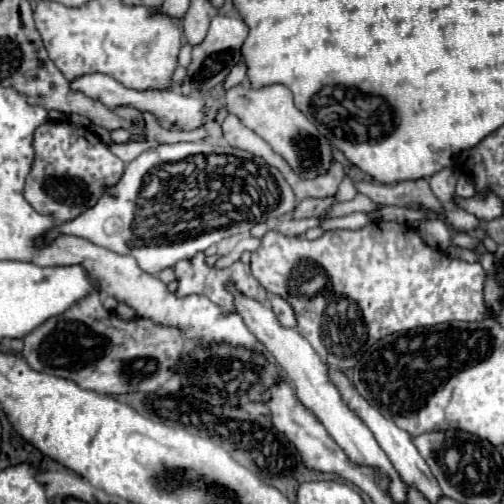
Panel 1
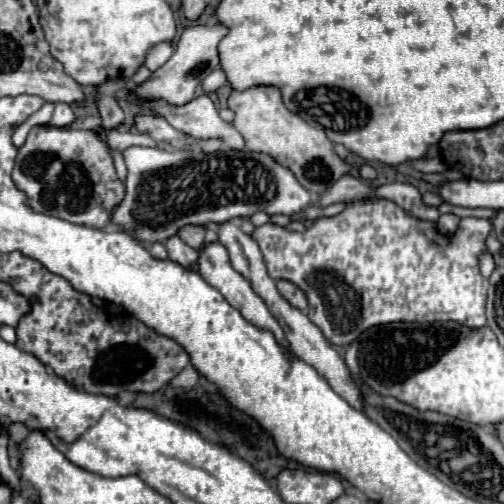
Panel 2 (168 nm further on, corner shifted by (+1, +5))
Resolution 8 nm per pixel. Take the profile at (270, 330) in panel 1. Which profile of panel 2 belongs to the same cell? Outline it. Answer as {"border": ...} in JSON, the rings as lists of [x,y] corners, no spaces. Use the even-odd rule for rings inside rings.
{"border":[[[214,242],[214,244],[210,244],[210,246],[204,246],[204,250],[202,250],[202,254],[200,254],[200,260],[198,260],[198,272],[200,272],[202,278],[204,278],[210,286],[214,286],[246,320],[250,320],[254,326],[258,326],[258,328],[262,328],[262,330],[272,332],[274,338],[278,340],[278,344],[288,352],[288,346],[290,346],[290,344],[286,344],[286,336],[284,336],[282,328],[278,328],[278,320],[274,320],[274,314],[270,312],[270,308],[266,308],[266,302],[250,288],[250,282],[248,282],[240,272],[236,272],[236,270],[232,268],[230,258],[228,258],[228,252],[226,252],[226,248],[224,248],[220,242]]]}

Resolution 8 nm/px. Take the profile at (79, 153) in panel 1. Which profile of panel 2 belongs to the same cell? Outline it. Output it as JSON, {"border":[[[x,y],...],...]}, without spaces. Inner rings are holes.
{"border":[[[34,126],[18,152],[12,180],[20,190],[26,192],[30,206],[48,216],[68,220],[72,224],[84,224],[92,228],[106,228],[110,224],[110,214],[124,198],[124,186],[120,190],[120,178],[114,168],[114,158],[108,144],[92,130],[74,130],[58,126]]]}

